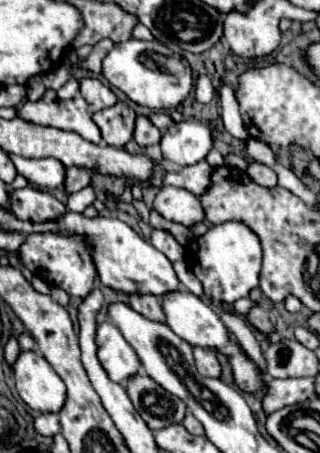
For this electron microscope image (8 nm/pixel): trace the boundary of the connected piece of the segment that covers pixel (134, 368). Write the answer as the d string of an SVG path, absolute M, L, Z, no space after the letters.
M102 322L96 328L96 346L98 346L98 360L106 370L108 378L124 384L130 376L134 376L140 368L140 360L134 348L124 340L122 332L110 324Z

